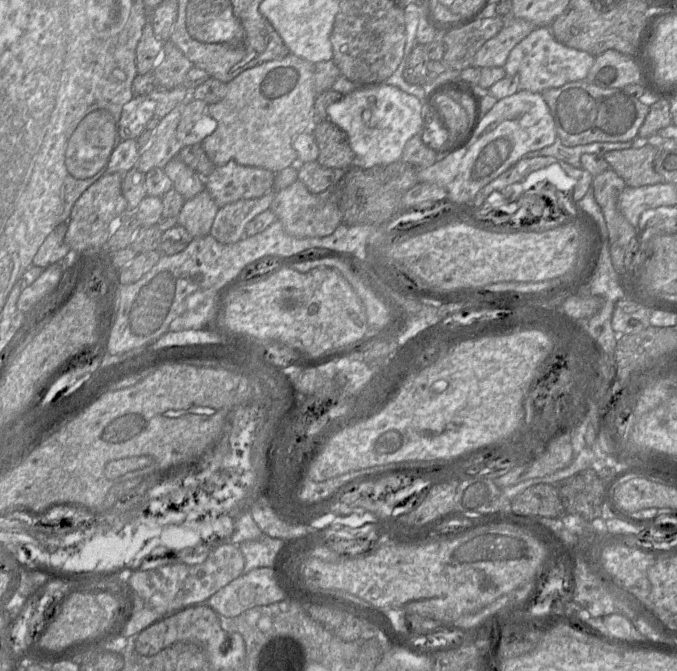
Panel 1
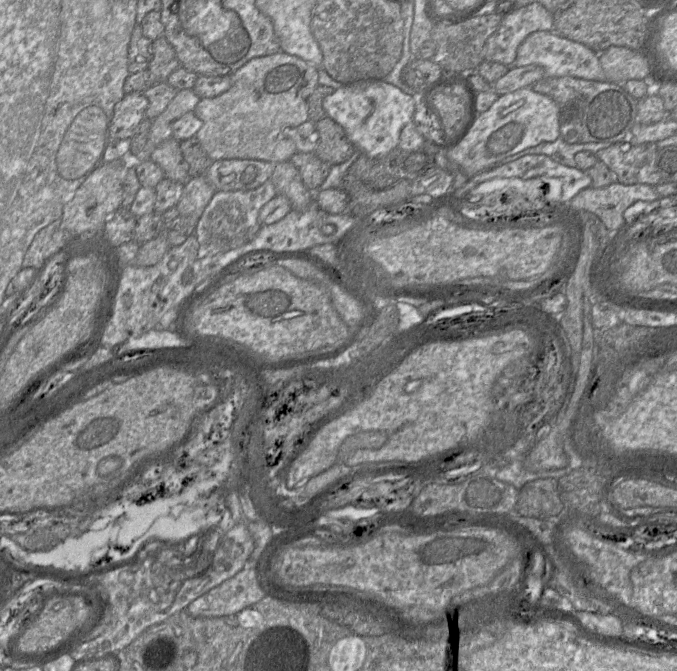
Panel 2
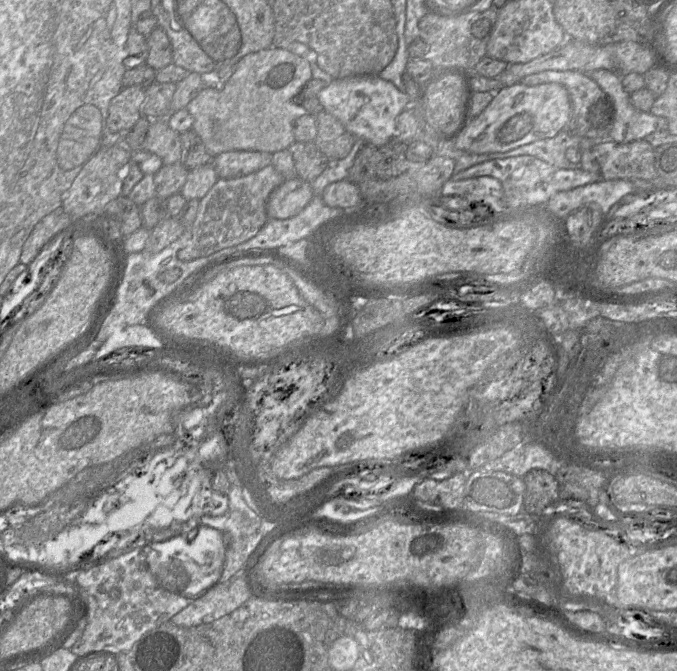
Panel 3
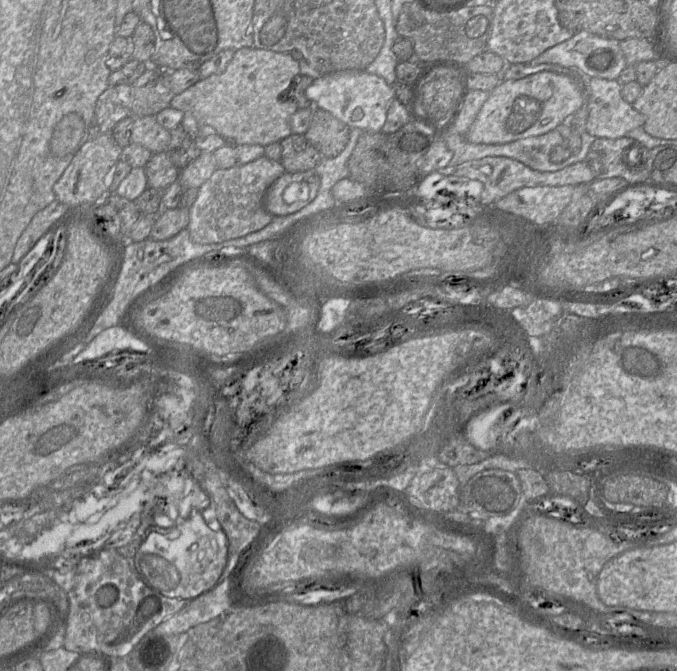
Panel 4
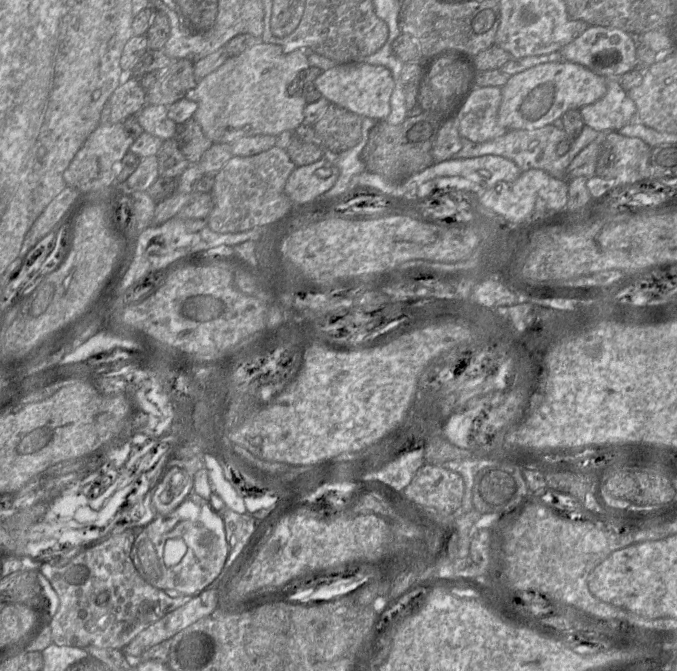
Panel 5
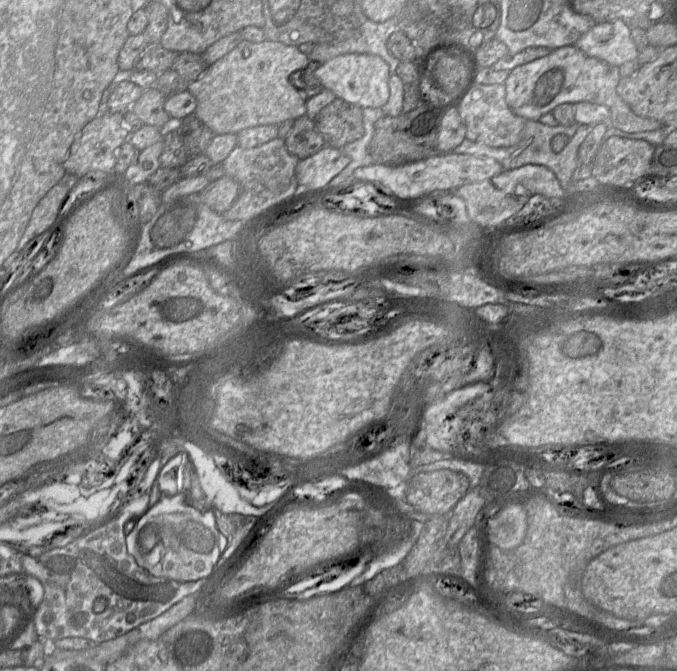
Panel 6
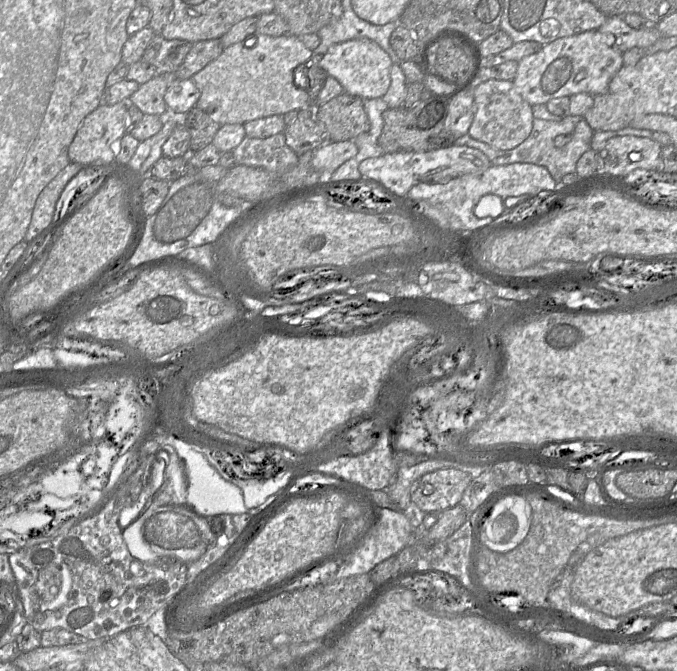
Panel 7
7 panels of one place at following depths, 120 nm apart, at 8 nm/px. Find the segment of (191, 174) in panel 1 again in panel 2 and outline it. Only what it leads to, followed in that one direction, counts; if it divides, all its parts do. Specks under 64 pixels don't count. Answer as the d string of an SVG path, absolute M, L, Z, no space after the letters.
M171 137L160 143L151 153L150 159L157 163L170 180L186 184L191 178L189 165L183 157L180 141Z

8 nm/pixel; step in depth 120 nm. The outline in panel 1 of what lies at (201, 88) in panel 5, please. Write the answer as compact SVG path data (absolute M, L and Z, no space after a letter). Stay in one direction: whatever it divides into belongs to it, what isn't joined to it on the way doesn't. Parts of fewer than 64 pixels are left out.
M294 54L249 68L227 83L227 93L219 102L208 105L208 113L217 122L216 130L204 138L201 145L215 166L235 161L244 166L259 167L278 173L298 164L293 148L294 138L311 131L312 108L316 97L315 64Z

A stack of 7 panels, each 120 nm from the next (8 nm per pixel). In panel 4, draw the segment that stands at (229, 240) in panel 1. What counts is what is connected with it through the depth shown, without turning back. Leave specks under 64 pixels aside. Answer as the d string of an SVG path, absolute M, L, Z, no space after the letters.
M266 156L242 166L217 169L199 188L199 195L190 207L187 229L191 240L198 244L220 243L263 229L273 219L264 207L264 196L268 188L285 172L280 161Z

